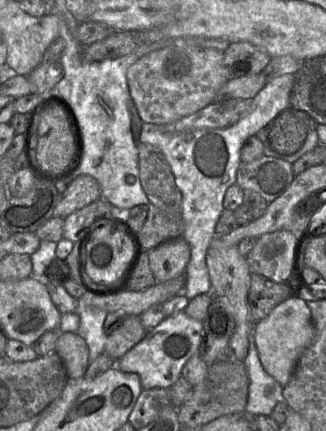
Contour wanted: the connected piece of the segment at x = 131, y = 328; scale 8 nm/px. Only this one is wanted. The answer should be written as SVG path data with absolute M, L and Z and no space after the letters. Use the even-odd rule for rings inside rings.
M129 315L108 335L104 353L116 361L138 344L147 332L139 316Z

